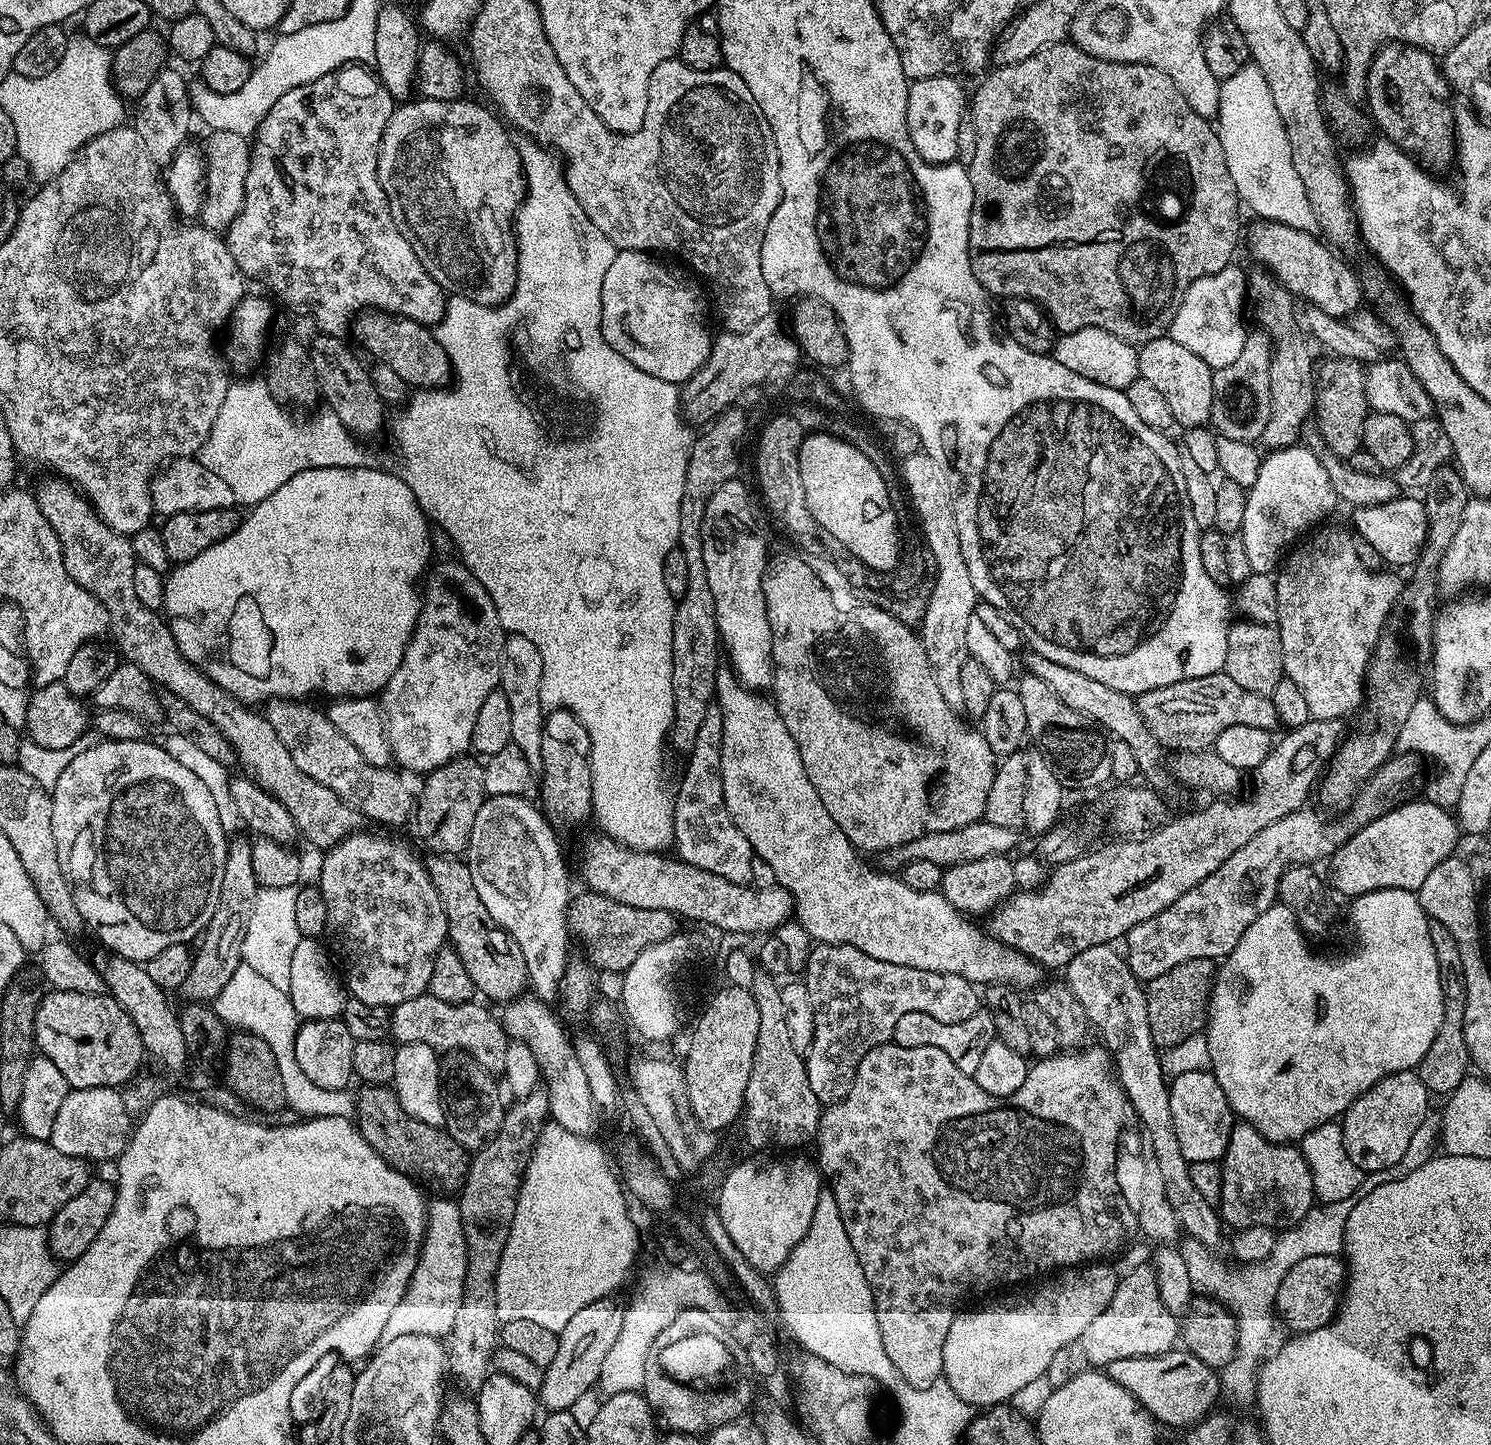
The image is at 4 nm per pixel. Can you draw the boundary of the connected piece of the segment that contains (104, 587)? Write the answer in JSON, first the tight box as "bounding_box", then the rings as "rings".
{"bounding_box":[34,479,361,850],"rings":[[[48,479],[52,480],[44,480],[34,488],[36,501],[46,522],[50,522],[60,540],[64,565],[70,578],[74,578],[82,590],[94,594],[94,598],[106,606],[110,636],[116,639],[115,651],[127,663],[138,666],[138,670],[149,676],[157,689],[174,694],[174,698],[182,698],[190,710],[202,714],[202,718],[210,718],[222,738],[234,746],[239,767],[258,787],[278,798],[278,802],[290,810],[290,818],[294,818],[294,826],[303,839],[305,836],[314,847],[327,850],[341,844],[352,833],[361,831],[360,813],[340,800],[338,794],[322,786],[322,782],[314,782],[314,778],[302,774],[302,770],[294,766],[290,750],[282,746],[282,738],[274,734],[267,718],[235,700],[203,670],[188,661],[178,650],[165,617],[142,606],[134,590],[134,570],[138,561],[132,554],[131,539],[106,526],[92,505],[67,480]]]}

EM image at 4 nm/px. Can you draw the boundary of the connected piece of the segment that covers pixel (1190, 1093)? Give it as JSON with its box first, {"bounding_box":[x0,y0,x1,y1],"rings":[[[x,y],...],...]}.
{"bounding_box":[1170,1070,1234,1164],"rings":[[[1191,1070],[1190,1073],[1171,1077],[1170,1118],[1174,1118],[1174,1135],[1179,1149],[1189,1164],[1219,1161],[1223,1157],[1232,1133],[1234,1113],[1218,1086],[1218,1078],[1211,1070]]]}

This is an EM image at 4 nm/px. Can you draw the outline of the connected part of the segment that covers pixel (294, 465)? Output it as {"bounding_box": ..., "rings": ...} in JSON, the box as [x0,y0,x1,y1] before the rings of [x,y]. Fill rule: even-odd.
{"bounding_box":[202,378,369,506],"rings":[[[242,378],[238,384],[236,382],[229,383],[228,385],[228,393],[226,394],[225,400],[222,402],[222,410],[218,410],[218,418],[214,418],[214,426],[210,430],[210,434],[208,435],[208,440],[206,443],[204,443],[203,449],[202,449],[202,463],[209,468],[210,471],[212,471],[214,474],[218,474],[218,478],[222,478],[222,482],[226,482],[226,486],[230,486],[230,491],[234,493],[234,498],[236,499],[236,504],[242,506],[242,504],[248,504],[247,506],[255,506],[260,503],[262,503],[266,498],[270,498],[270,494],[274,494],[274,490],[278,490],[278,486],[286,486],[286,482],[290,482],[290,478],[294,478],[294,474],[298,474],[302,470],[314,470],[315,468],[362,468],[365,467],[369,463],[368,460],[368,452],[366,449],[363,448],[361,441],[357,439],[357,437],[353,436],[352,433],[348,432],[346,430],[346,426],[342,426],[342,422],[338,422],[338,414],[334,414],[333,412],[327,411],[327,410],[321,410],[320,413],[317,414],[317,416],[312,416],[309,418],[309,420],[299,420],[296,416],[291,416],[290,413],[287,412],[285,405],[281,403],[281,401],[278,401],[273,398],[273,396],[270,394],[270,390],[268,389],[268,382],[267,379],[260,378],[260,380],[244,380],[248,378]]]}

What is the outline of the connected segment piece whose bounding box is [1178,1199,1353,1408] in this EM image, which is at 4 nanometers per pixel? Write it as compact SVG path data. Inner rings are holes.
M1351 1199L1313 1203L1312 1209L1297 1224L1283 1229L1277 1235L1272 1255L1259 1260L1257 1264L1240 1264L1230 1269L1216 1257L1216 1254L1213 1254L1211 1249L1202 1246L1196 1240L1188 1238L1179 1245L1178 1251L1186 1262L1186 1270L1190 1270L1193 1289L1197 1293L1211 1296L1219 1304L1225 1304L1228 1313L1236 1319L1238 1342L1234 1358L1230 1358L1226 1366L1218 1369L1223 1399L1225 1401L1228 1399L1234 1407L1244 1408L1255 1401L1256 1375L1260 1372L1262 1361L1273 1347L1272 1320L1274 1324L1276 1295L1282 1278L1290 1270L1290 1266L1302 1262L1302 1258L1314 1258L1314 1254L1340 1256L1343 1253L1346 1218L1350 1218L1352 1205Z

